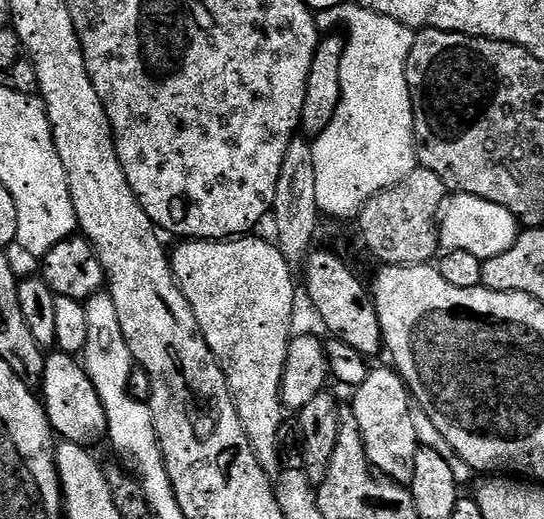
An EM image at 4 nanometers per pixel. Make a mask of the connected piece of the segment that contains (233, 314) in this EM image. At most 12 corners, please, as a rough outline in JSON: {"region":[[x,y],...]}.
{"region":[[254,237],[172,248],[245,436],[281,467],[295,271]]}

